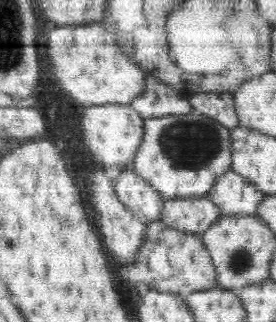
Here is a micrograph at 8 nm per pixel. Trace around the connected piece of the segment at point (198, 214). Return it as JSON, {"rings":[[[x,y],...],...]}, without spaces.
{"rings":[[[206,195],[165,202],[159,221],[187,233],[203,233],[221,218],[221,211]]]}

